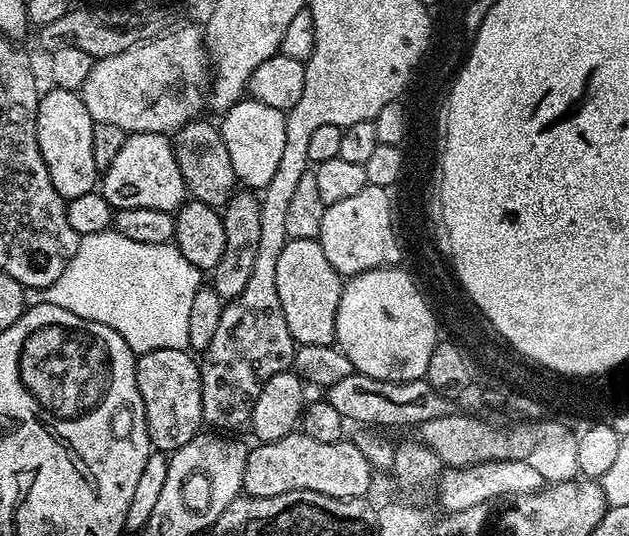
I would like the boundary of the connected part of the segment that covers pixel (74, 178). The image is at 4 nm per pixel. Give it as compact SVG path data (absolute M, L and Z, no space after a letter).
M51 88L39 100L37 108L37 144L41 148L41 160L49 168L49 180L64 200L85 196L96 189L101 171L93 160L93 128L95 121L89 116L82 97L74 90Z

